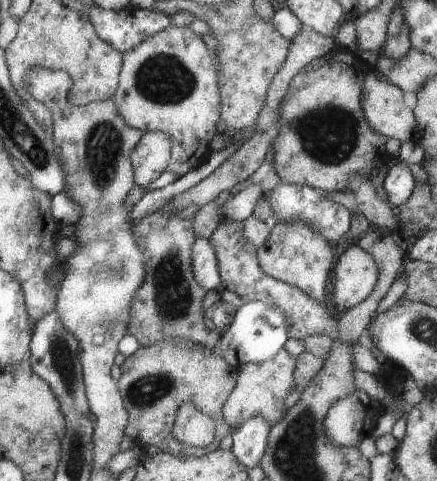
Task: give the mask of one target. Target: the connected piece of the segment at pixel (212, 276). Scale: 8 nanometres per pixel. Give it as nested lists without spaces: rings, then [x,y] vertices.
[[[196,238],[190,248],[194,281],[204,290],[218,290],[220,278],[213,247],[206,238]]]

